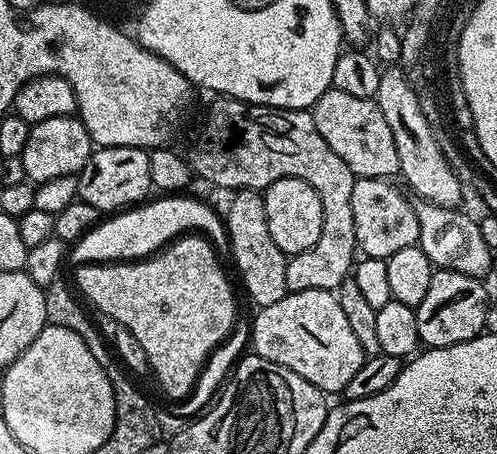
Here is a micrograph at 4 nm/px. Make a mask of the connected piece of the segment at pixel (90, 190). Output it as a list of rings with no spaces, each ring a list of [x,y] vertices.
[[[137,147],[96,148],[85,163],[83,170],[77,174],[79,178],[78,200],[89,203],[101,215],[111,215],[116,211],[126,210],[148,200],[153,186],[149,179],[150,152]]]

